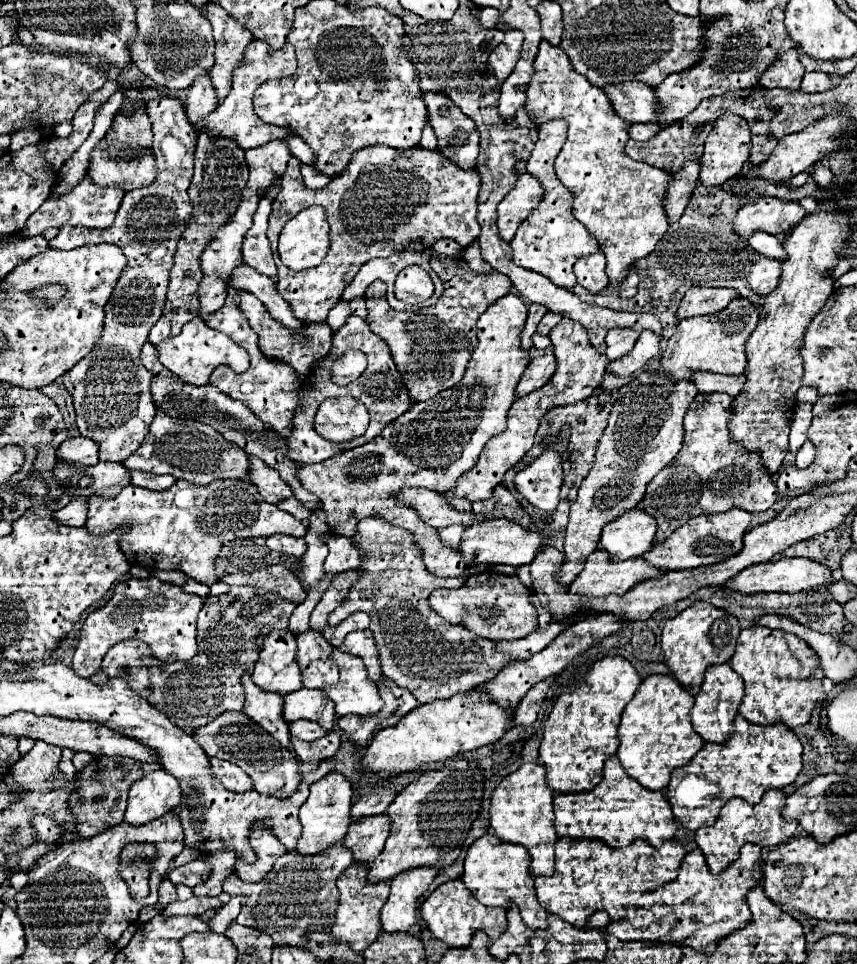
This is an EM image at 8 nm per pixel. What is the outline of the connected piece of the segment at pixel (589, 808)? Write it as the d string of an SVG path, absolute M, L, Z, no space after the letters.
M610 756L604 762L604 778L590 792L564 792L554 796L554 826L558 836L570 838L596 838L606 842L612 848L624 848L632 840L642 838L654 848L660 848L662 842L674 838L676 824L668 800L662 792L644 790L634 778L630 778L618 756Z

